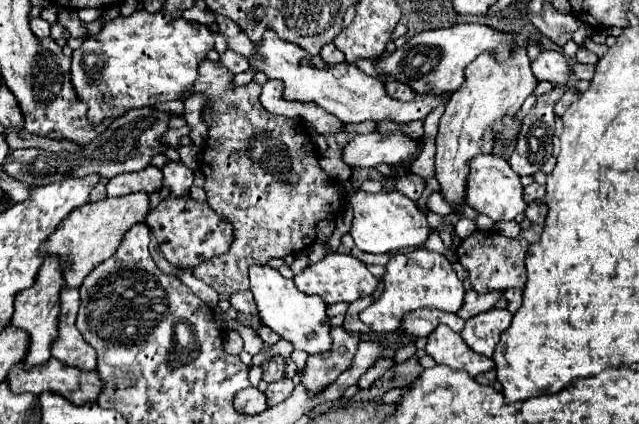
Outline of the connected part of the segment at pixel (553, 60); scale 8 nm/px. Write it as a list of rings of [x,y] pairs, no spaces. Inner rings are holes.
[[[550,50],[542,52],[534,62],[532,62],[532,72],[536,80],[548,80],[554,84],[564,84],[572,76],[572,68],[562,52]]]

